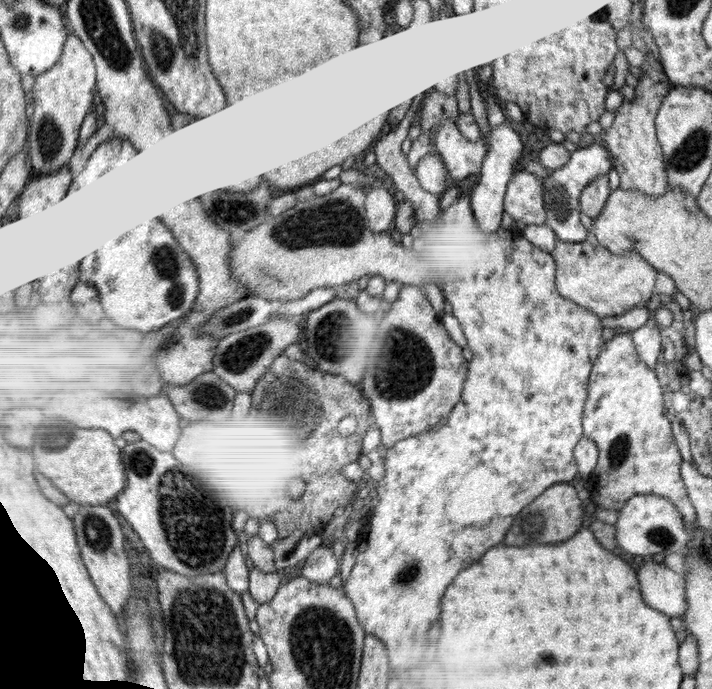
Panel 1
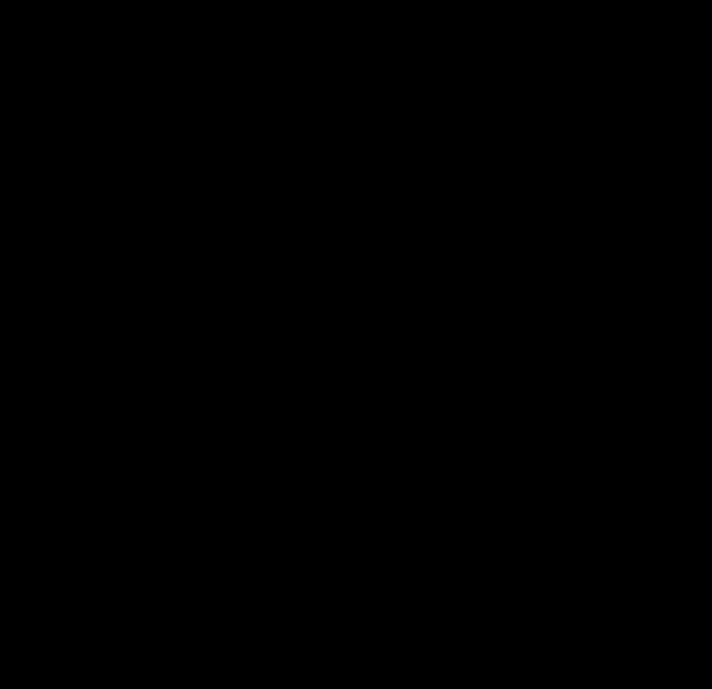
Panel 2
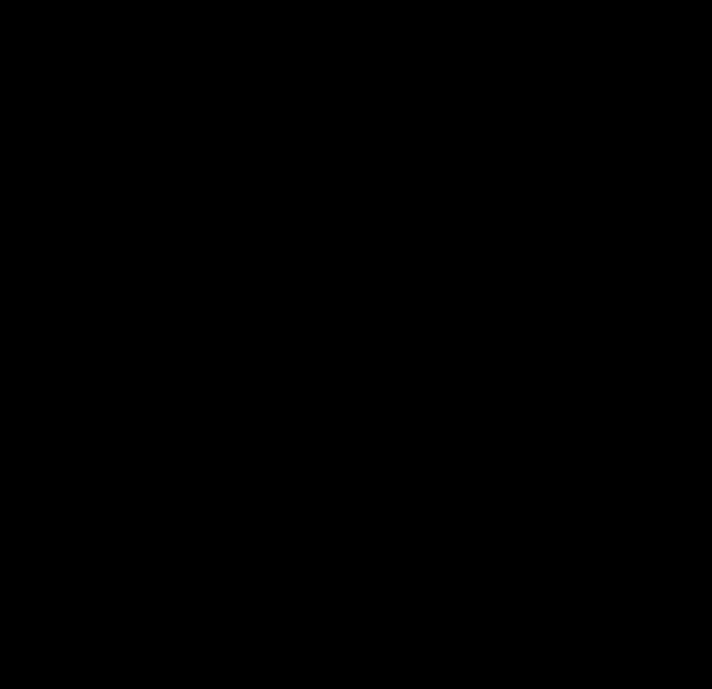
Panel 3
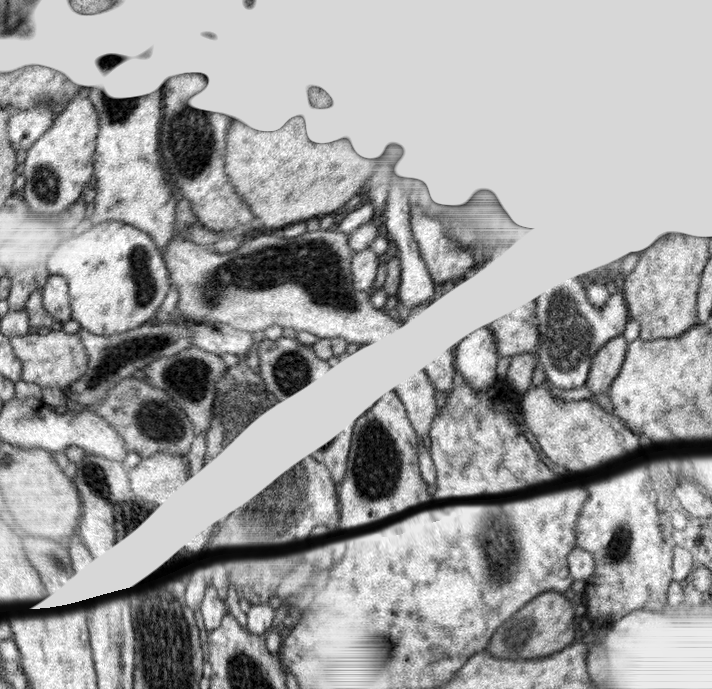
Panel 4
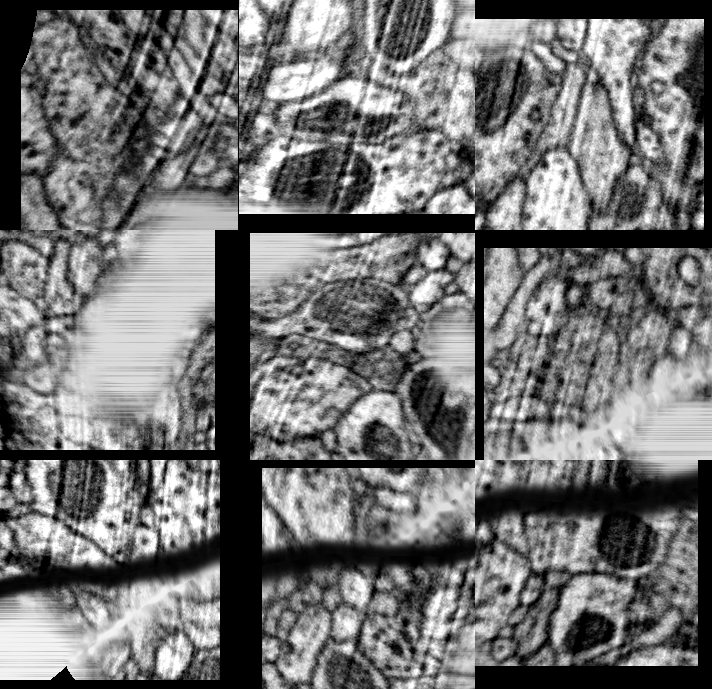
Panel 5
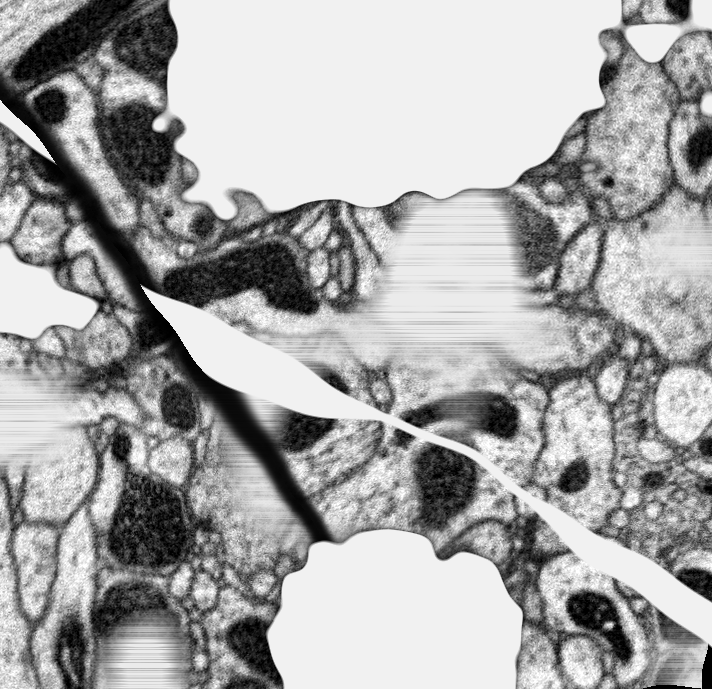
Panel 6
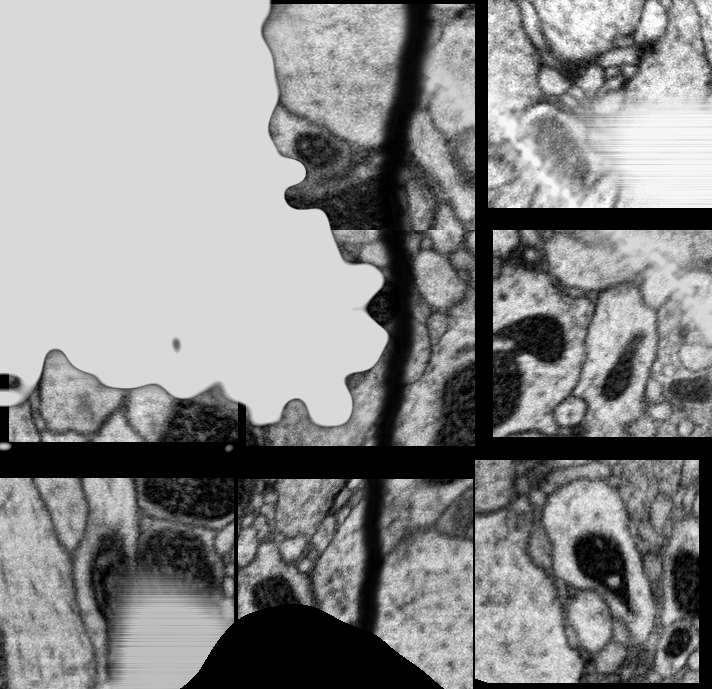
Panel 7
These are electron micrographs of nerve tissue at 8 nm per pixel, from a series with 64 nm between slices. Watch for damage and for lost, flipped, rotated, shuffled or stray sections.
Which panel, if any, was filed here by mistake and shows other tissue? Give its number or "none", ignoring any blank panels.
5

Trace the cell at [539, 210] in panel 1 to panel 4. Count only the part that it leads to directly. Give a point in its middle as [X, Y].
[516, 330]

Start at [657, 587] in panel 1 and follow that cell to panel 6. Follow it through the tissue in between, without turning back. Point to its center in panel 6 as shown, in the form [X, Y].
[580, 658]

